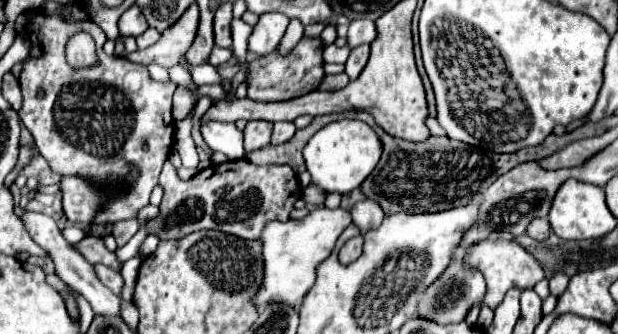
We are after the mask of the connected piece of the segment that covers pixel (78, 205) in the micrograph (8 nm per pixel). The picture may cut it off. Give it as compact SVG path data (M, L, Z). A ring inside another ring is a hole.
M63 176L59 180L61 204L67 220L89 224L105 202L105 194L87 184L83 178Z

